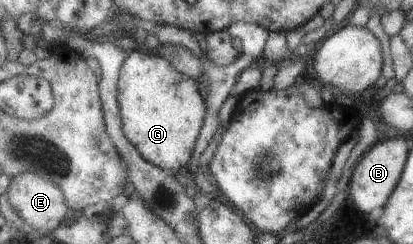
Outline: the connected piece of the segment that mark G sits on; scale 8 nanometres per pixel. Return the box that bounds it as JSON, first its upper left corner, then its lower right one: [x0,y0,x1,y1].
[119,47,207,173]

